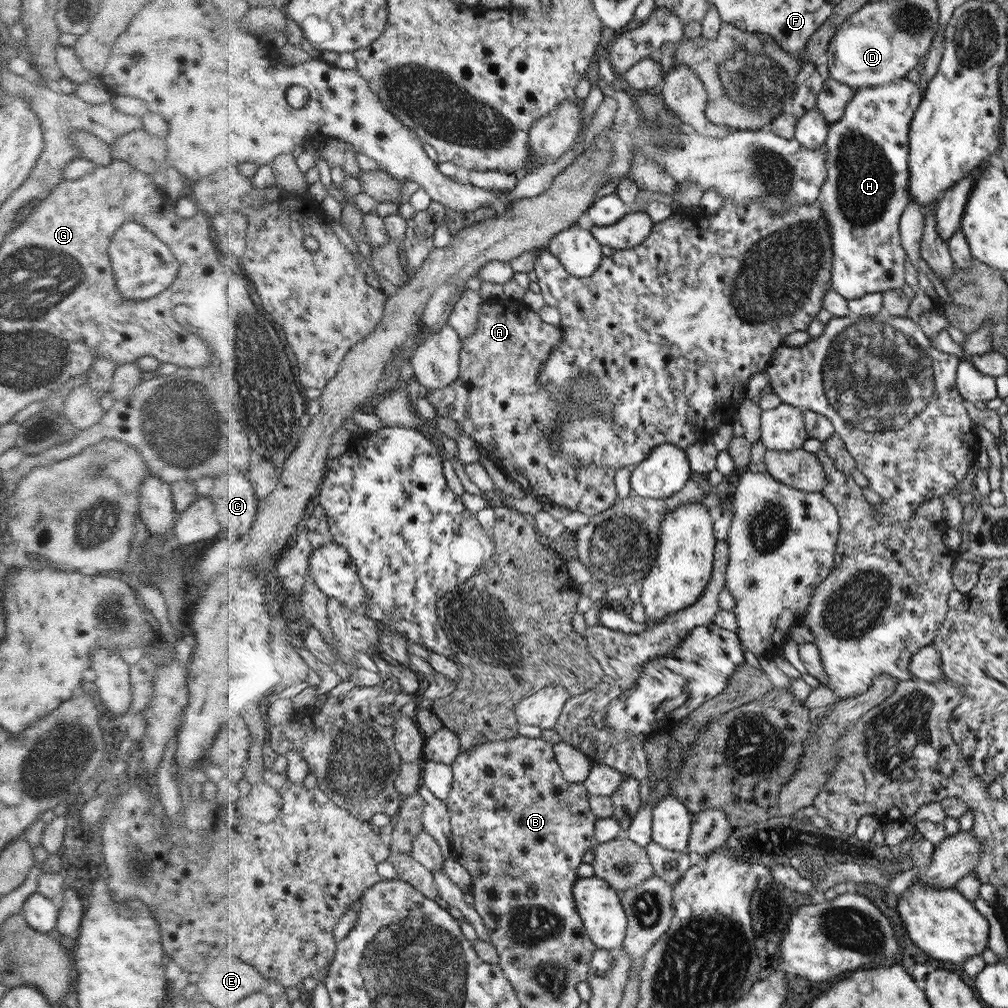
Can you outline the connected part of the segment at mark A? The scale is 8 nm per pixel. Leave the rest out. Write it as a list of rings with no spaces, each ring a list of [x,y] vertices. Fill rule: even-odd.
[[[484,302],[480,310],[477,331],[472,336],[464,339],[460,378],[456,383],[444,390],[427,390],[424,391],[423,394],[425,398],[438,409],[439,414],[442,417],[447,417],[456,421],[462,432],[477,443],[480,451],[495,461],[500,471],[506,473],[510,478],[516,480],[516,482],[519,482],[521,484],[521,489],[526,495],[533,494],[546,504],[565,506],[568,510],[582,512],[582,514],[586,514],[586,516],[591,518],[594,515],[601,513],[603,510],[610,508],[612,503],[618,498],[618,486],[615,484],[616,473],[610,466],[598,466],[598,464],[592,464],[592,466],[586,464],[586,466],[578,466],[578,468],[576,468],[576,466],[570,466],[568,462],[564,462],[564,459],[560,454],[554,454],[554,452],[548,448],[551,445],[548,437],[554,433],[554,429],[558,426],[558,421],[564,421],[564,419],[566,419],[566,414],[560,414],[560,412],[558,412],[558,407],[554,406],[553,400],[550,398],[550,392],[546,392],[546,389],[540,388],[538,382],[539,376],[542,374],[543,368],[545,367],[545,362],[549,359],[551,352],[557,348],[561,342],[563,342],[563,332],[561,331],[560,326],[542,320],[538,313],[532,311],[529,307],[526,308],[524,304],[522,304],[522,308],[517,308],[514,304],[500,305],[499,302],[496,302],[493,305],[490,305]]]

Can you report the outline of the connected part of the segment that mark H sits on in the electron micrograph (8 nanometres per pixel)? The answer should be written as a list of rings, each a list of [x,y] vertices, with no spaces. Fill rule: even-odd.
[[[906,77],[894,79],[890,83],[876,87],[856,88],[854,89],[851,102],[848,103],[844,116],[838,121],[829,124],[829,131],[824,146],[827,148],[827,180],[824,182],[823,189],[819,193],[816,202],[823,210],[827,221],[829,222],[829,232],[832,236],[830,246],[833,248],[833,274],[831,288],[840,293],[847,301],[862,298],[862,296],[871,293],[885,293],[894,289],[901,289],[904,286],[904,264],[906,264],[907,254],[904,247],[900,246],[900,236],[898,236],[898,220],[906,205],[911,202],[911,182],[910,168],[908,166],[908,153],[910,152],[910,128],[914,114],[917,111],[918,104],[922,100],[922,90],[920,85],[912,82]]]

